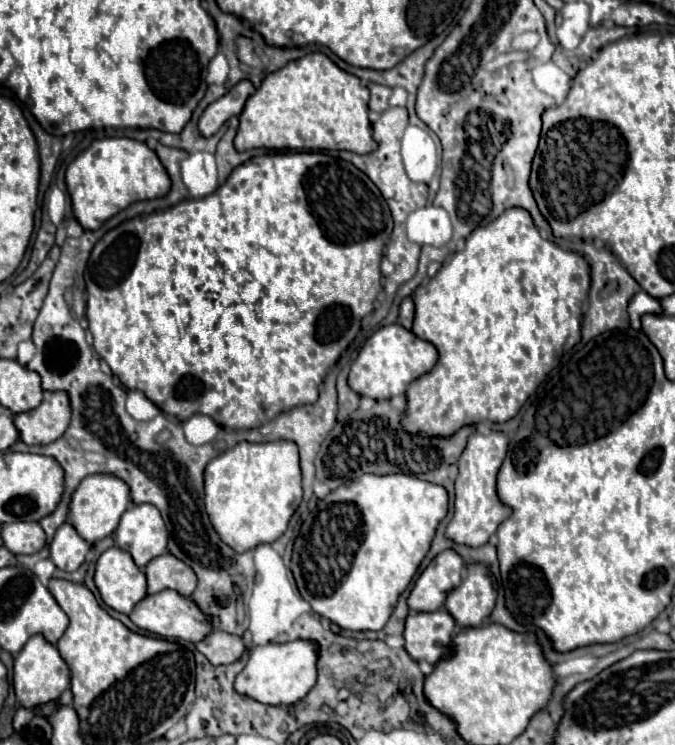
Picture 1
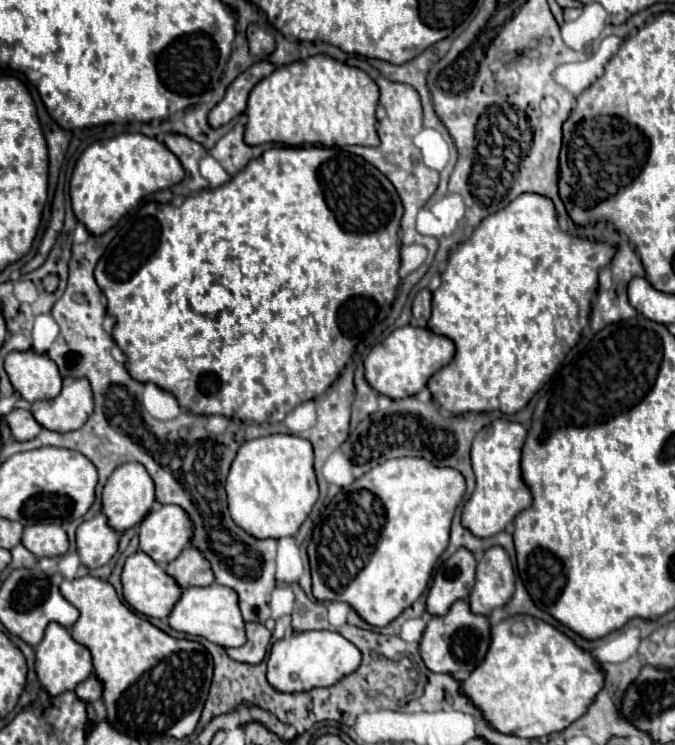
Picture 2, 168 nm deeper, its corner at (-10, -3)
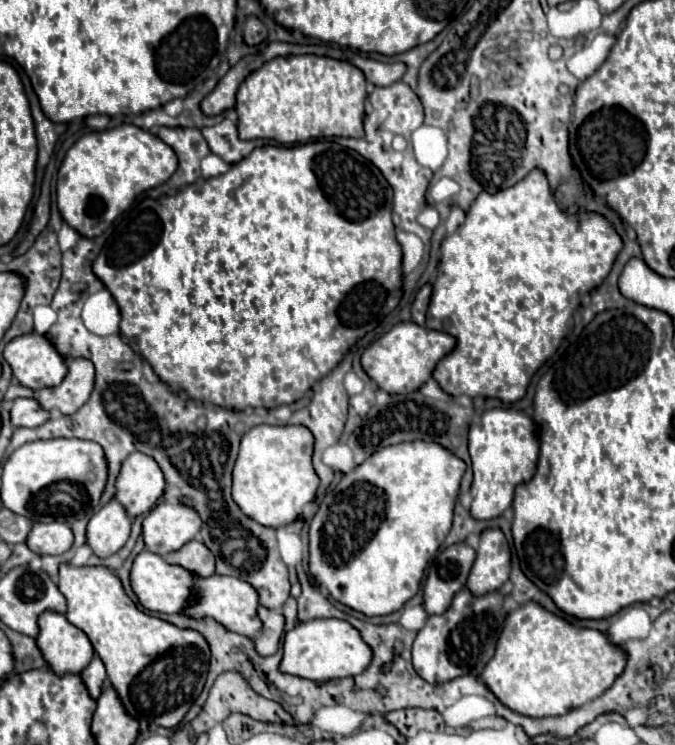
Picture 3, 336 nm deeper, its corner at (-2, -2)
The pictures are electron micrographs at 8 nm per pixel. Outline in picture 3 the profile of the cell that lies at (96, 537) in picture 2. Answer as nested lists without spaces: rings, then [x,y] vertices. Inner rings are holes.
[[[119,500],[105,504],[87,524],[87,544],[99,558],[119,552],[131,534],[133,518],[123,510]]]

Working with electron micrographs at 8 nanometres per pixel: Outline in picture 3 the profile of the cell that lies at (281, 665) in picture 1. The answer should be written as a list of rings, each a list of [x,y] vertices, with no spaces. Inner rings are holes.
[[[315,618],[297,624],[285,634],[281,672],[323,682],[331,678],[345,678],[361,674],[371,664],[371,648],[363,642],[359,630],[345,620]]]

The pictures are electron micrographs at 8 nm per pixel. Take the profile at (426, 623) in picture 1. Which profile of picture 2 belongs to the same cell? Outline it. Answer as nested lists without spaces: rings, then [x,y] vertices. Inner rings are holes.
[[[455,601],[447,615],[431,617],[419,643],[421,659],[425,661],[427,669],[431,669],[433,673],[451,673],[451,675],[455,673],[469,675],[483,661],[487,647],[489,647],[489,619],[471,613],[467,601]]]

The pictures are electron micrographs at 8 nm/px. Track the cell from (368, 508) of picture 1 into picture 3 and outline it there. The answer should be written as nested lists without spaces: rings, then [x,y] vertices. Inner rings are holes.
[[[401,442],[399,446],[387,446],[387,450],[377,450],[375,454],[371,454],[371,458],[367,458],[367,462],[361,462],[353,472],[345,474],[333,492],[325,494],[325,498],[311,522],[311,528],[309,528],[309,554],[311,554],[309,556],[309,570],[315,578],[315,582],[323,584],[337,602],[341,602],[365,616],[385,616],[385,614],[391,614],[391,612],[397,612],[399,608],[403,608],[403,604],[409,602],[417,594],[429,558],[439,550],[439,546],[443,544],[443,540],[447,538],[447,534],[451,530],[455,498],[459,494],[459,484],[465,474],[465,468],[467,466],[461,458],[455,458],[455,454],[451,454],[449,450],[443,450],[443,446],[439,446],[437,442]]]

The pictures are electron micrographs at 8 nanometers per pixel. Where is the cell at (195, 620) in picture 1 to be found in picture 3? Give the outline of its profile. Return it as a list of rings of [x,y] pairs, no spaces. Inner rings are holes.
[[[213,574],[209,578],[201,578],[195,584],[193,604],[185,610],[185,614],[193,616],[193,618],[211,616],[231,632],[237,632],[237,634],[243,634],[243,636],[253,636],[263,626],[263,622],[259,622],[257,608],[259,608],[259,596],[255,594],[255,588],[249,582],[243,582],[241,578]]]

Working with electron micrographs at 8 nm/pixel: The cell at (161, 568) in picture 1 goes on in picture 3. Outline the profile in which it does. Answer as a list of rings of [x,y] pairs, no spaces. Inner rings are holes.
[[[191,540],[185,546],[181,546],[179,550],[165,554],[163,558],[169,564],[177,564],[177,566],[183,566],[183,568],[199,574],[201,578],[211,576],[215,572],[215,556],[211,554],[211,550],[207,550],[207,546],[203,546],[201,540]]]

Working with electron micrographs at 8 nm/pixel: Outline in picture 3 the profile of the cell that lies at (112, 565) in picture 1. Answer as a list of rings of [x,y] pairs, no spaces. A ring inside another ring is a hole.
[[[143,550],[135,562],[133,562],[133,570],[131,570],[131,586],[139,598],[139,602],[153,612],[165,612],[165,614],[173,614],[173,612],[183,612],[189,604],[191,604],[191,592],[195,582],[199,580],[197,574],[191,574],[187,568],[183,566],[175,566],[175,564],[167,564],[159,554],[151,554],[149,550]]]

